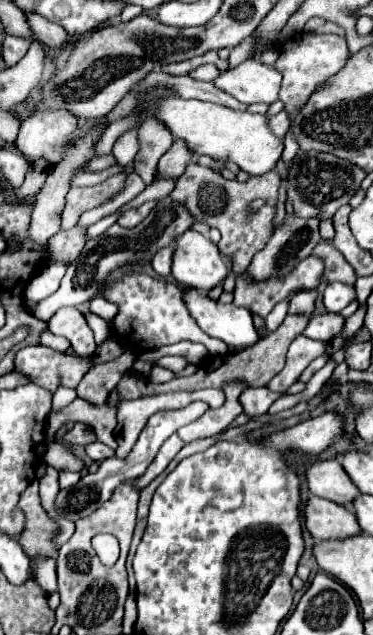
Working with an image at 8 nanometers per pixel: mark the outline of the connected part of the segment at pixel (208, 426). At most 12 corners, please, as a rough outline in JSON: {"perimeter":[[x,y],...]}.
{"perimeter":[[226,384],[224,406],[182,426],[188,444],[214,436],[244,414],[238,396],[246,386]]}

